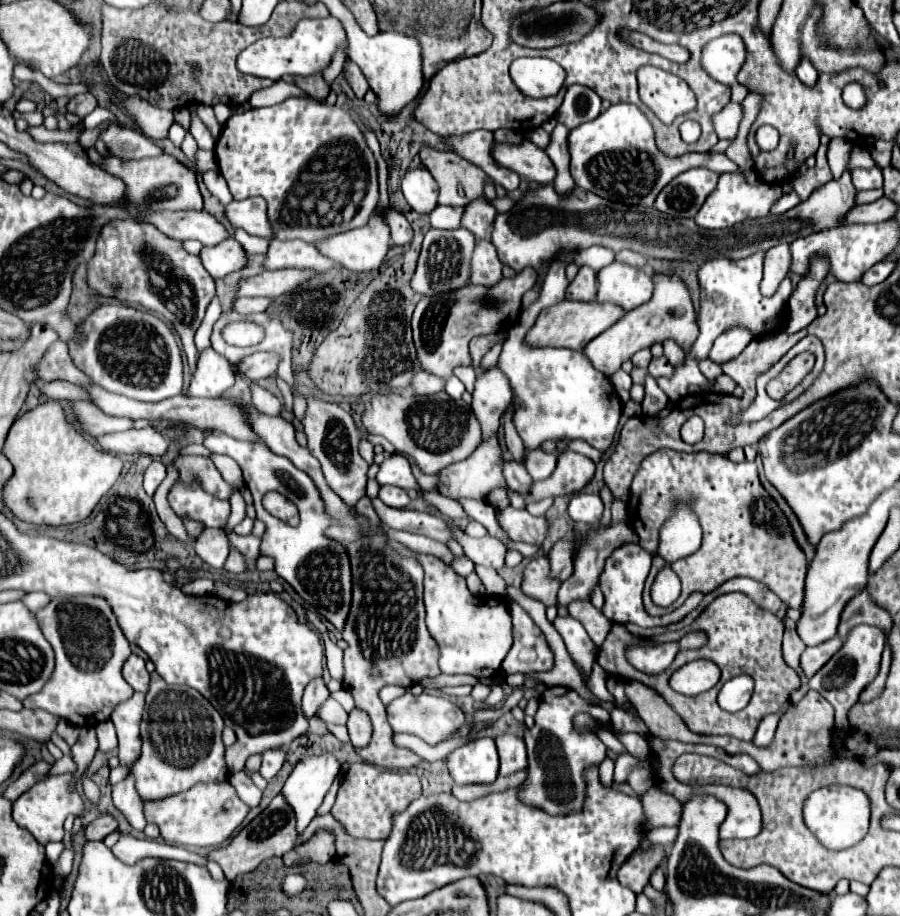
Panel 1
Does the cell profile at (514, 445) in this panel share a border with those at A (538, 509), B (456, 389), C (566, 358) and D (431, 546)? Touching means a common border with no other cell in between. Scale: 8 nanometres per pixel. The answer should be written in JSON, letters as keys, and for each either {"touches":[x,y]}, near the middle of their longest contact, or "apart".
{"A":"apart","B":"apart","C":{"touches":[517,431]},"D":"apart"}

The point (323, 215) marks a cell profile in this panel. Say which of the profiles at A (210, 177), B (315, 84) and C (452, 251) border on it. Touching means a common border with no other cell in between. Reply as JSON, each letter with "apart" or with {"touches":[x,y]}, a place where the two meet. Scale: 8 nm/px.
{"A":{"touches":[226,183]},"B":{"touches":[316,99]},"C":"apart"}

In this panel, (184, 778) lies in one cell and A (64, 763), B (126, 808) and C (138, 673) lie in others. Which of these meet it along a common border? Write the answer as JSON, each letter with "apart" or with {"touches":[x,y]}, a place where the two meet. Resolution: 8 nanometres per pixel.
{"A":"apart","B":{"touches":[135,785]},"C":{"touches":[149,684]}}

